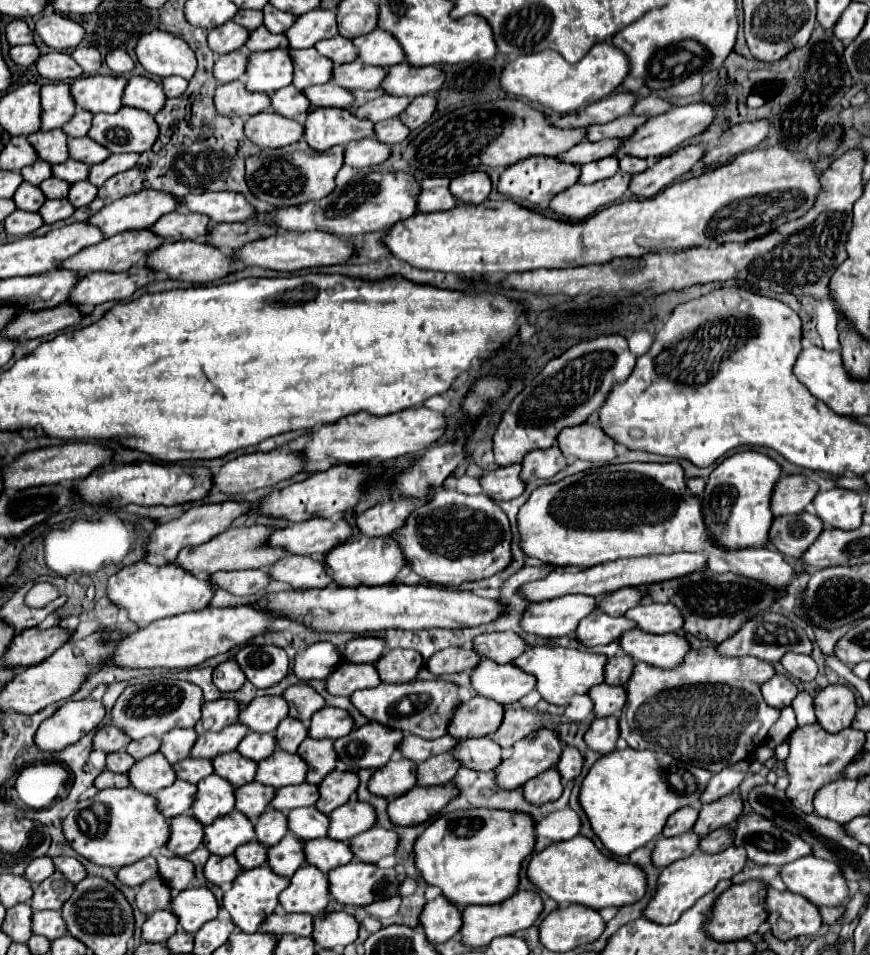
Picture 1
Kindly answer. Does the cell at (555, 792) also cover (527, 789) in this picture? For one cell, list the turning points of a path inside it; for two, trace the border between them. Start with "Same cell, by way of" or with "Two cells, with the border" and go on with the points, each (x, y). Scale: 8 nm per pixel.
Same cell, by way of (547, 791), (534, 795)

